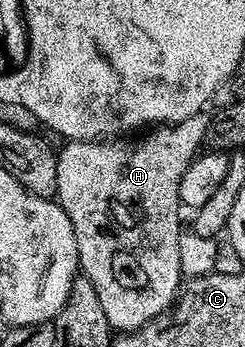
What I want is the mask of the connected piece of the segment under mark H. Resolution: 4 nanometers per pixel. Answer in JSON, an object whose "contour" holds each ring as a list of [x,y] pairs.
{"contour":[[[200,112],[174,124],[160,125],[144,133],[147,134],[144,138],[67,142],[64,150],[58,151],[57,201],[65,216],[69,216],[77,236],[82,277],[89,279],[93,288],[97,288],[101,312],[105,314],[105,320],[112,331],[136,330],[160,314],[166,314],[181,289],[181,176],[185,176],[185,168],[189,168],[204,145],[208,121],[208,115]]]}

